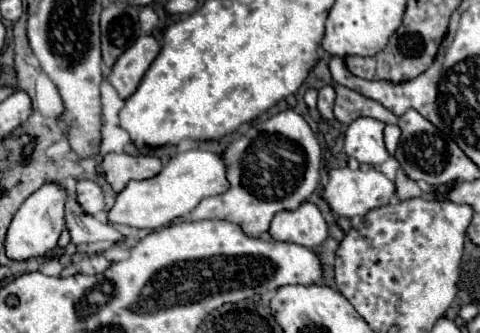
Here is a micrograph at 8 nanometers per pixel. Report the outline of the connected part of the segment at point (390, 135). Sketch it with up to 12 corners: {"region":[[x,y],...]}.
{"region":[[386,125],[384,141],[390,155],[396,153],[401,137],[398,125]]}

